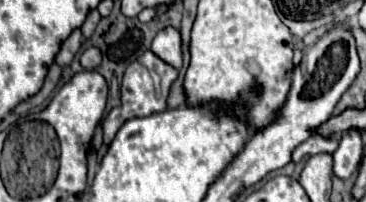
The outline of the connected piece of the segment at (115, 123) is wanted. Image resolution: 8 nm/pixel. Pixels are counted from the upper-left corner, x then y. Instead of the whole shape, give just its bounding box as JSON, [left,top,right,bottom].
[103,52,177,144]

